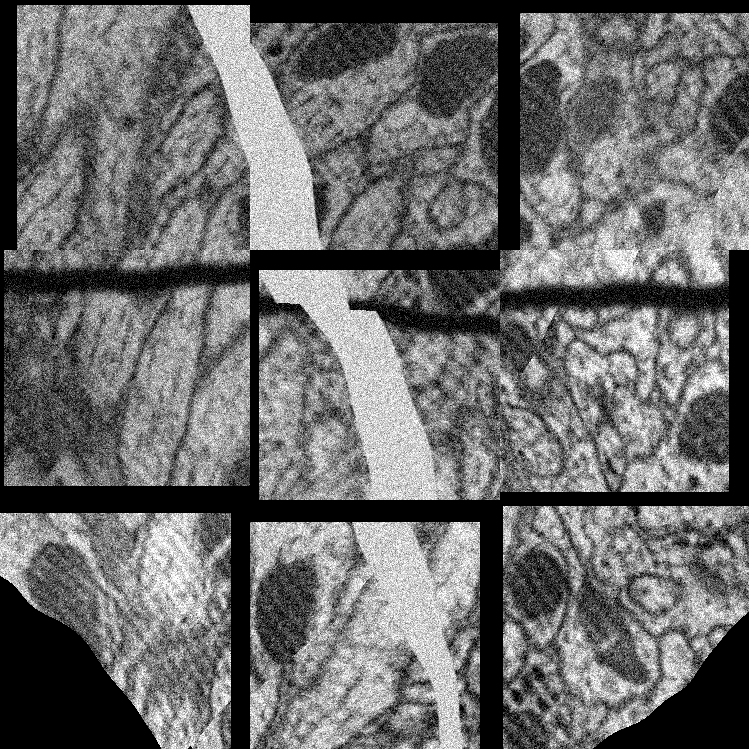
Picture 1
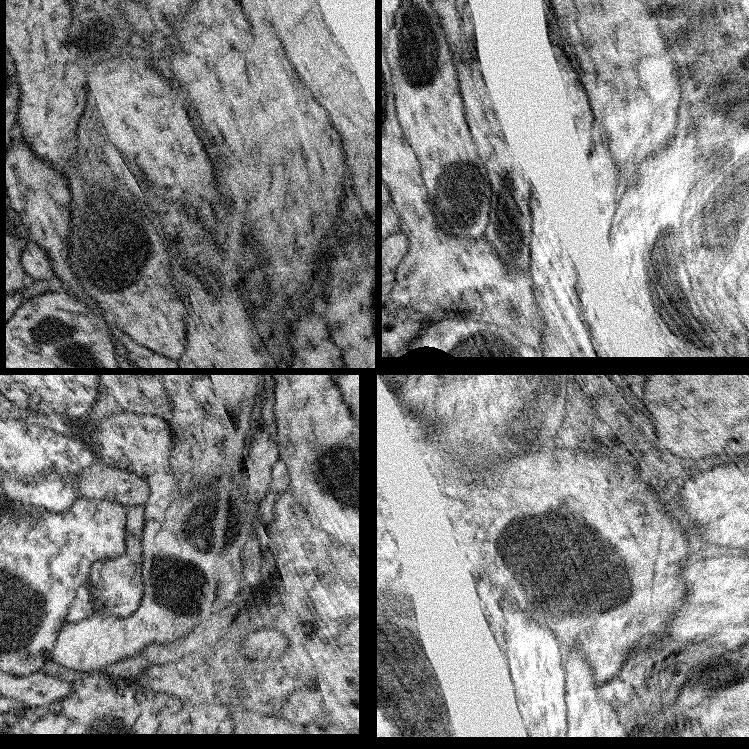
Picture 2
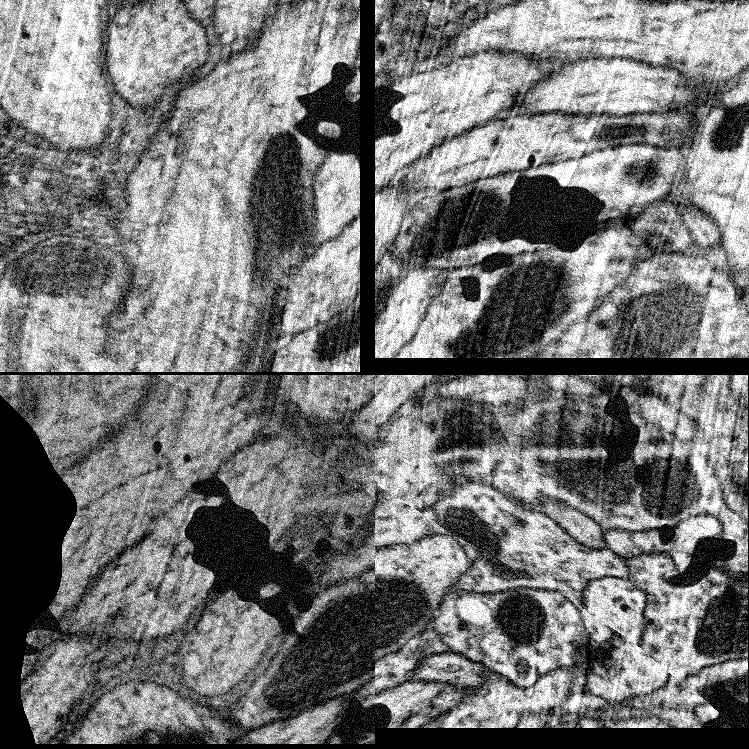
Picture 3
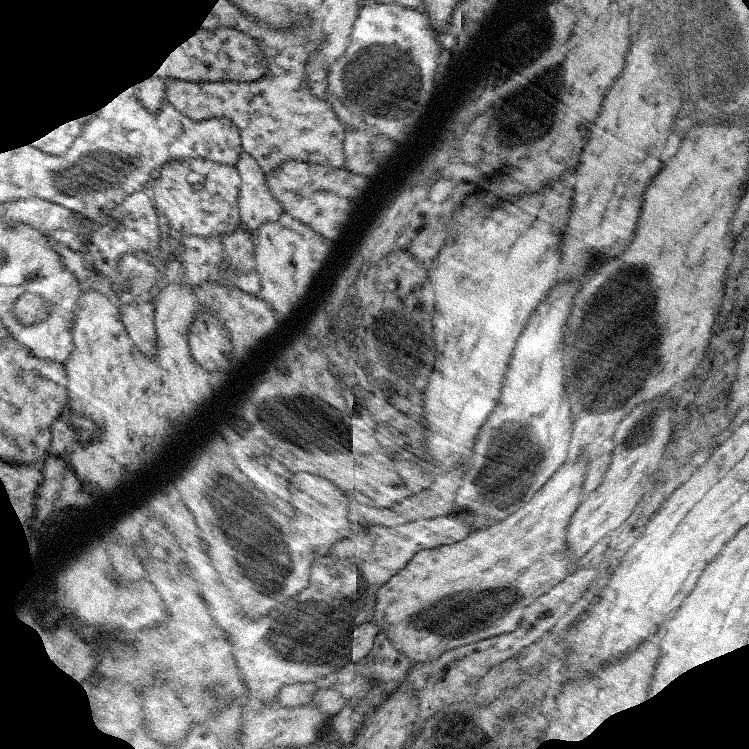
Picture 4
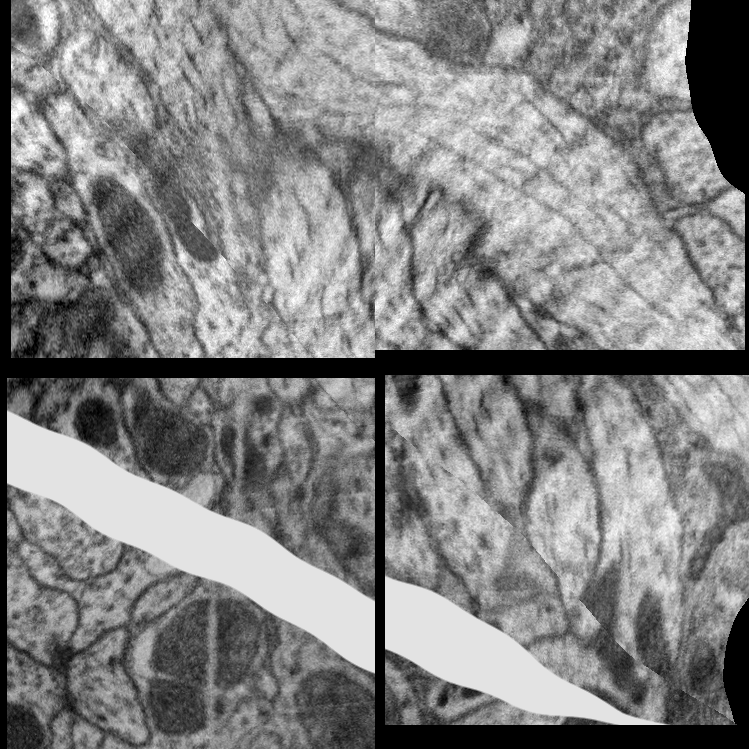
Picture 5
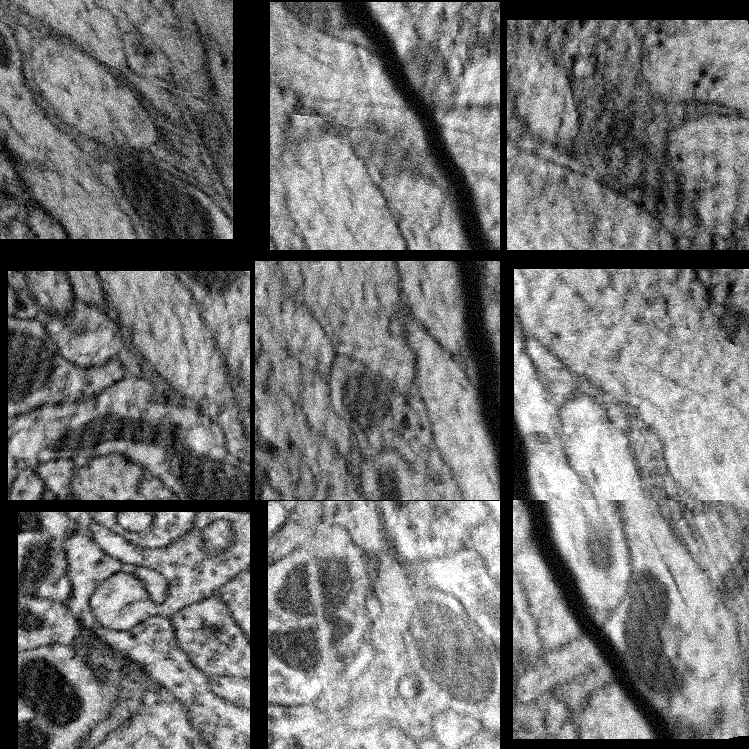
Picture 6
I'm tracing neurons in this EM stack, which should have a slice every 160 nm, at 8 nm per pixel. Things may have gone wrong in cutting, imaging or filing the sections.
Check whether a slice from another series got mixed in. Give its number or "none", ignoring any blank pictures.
none

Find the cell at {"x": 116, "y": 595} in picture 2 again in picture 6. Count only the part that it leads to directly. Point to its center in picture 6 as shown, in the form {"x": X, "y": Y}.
{"x": 206, "y": 632}

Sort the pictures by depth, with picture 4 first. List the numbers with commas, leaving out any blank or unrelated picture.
4, 1, 6, 5, 3, 2

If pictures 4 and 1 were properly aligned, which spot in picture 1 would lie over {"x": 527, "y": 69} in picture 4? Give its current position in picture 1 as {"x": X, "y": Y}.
{"x": 213, "y": 562}

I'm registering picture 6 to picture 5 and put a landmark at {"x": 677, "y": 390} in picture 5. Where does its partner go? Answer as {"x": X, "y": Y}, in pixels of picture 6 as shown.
{"x": 680, "y": 467}

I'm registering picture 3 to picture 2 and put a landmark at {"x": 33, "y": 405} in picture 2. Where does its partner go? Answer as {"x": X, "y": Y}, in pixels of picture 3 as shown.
{"x": 590, "y": 647}

